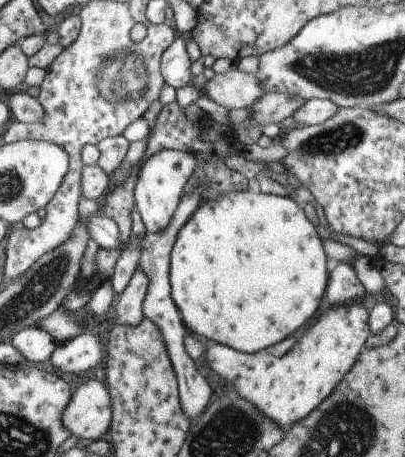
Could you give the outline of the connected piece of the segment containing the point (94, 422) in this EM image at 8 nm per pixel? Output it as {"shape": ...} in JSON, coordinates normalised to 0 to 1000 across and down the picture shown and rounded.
{"shape":[[[247,821],[198,840],[180,862],[180,880],[160,893],[158,928],[175,950],[202,963],[230,965],[264,952],[274,921],[272,869]]]}

